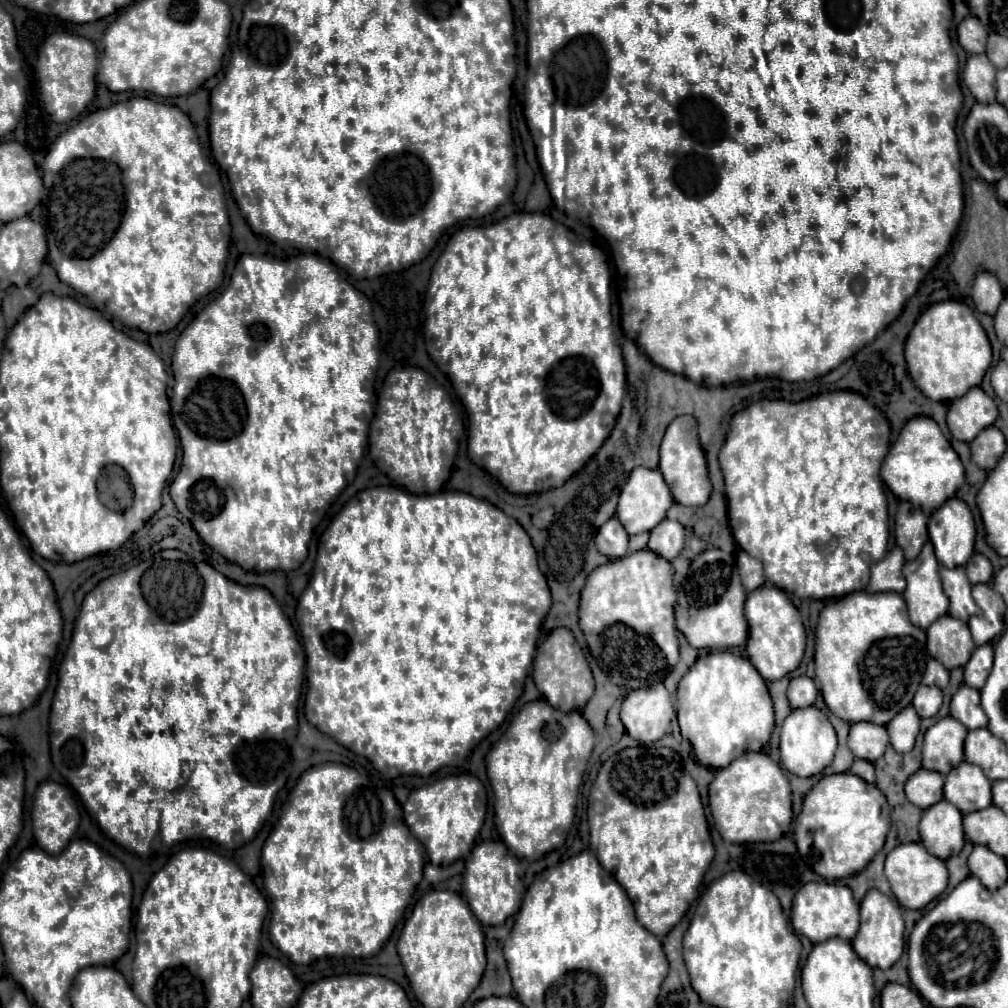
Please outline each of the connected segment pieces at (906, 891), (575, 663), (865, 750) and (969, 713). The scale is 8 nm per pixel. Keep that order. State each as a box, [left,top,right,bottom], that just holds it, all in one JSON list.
[[886,842,948,910],[532,628,594,712],[848,724,888,762],[950,686,988,730]]

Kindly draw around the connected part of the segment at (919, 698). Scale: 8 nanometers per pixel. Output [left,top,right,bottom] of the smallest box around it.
[912,684,942,718]

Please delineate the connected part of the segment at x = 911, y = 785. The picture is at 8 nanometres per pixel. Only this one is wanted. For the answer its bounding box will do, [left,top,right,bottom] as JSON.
[906,768,944,810]

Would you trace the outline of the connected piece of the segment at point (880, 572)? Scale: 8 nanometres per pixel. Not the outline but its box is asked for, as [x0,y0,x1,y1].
[868,548,906,592]

